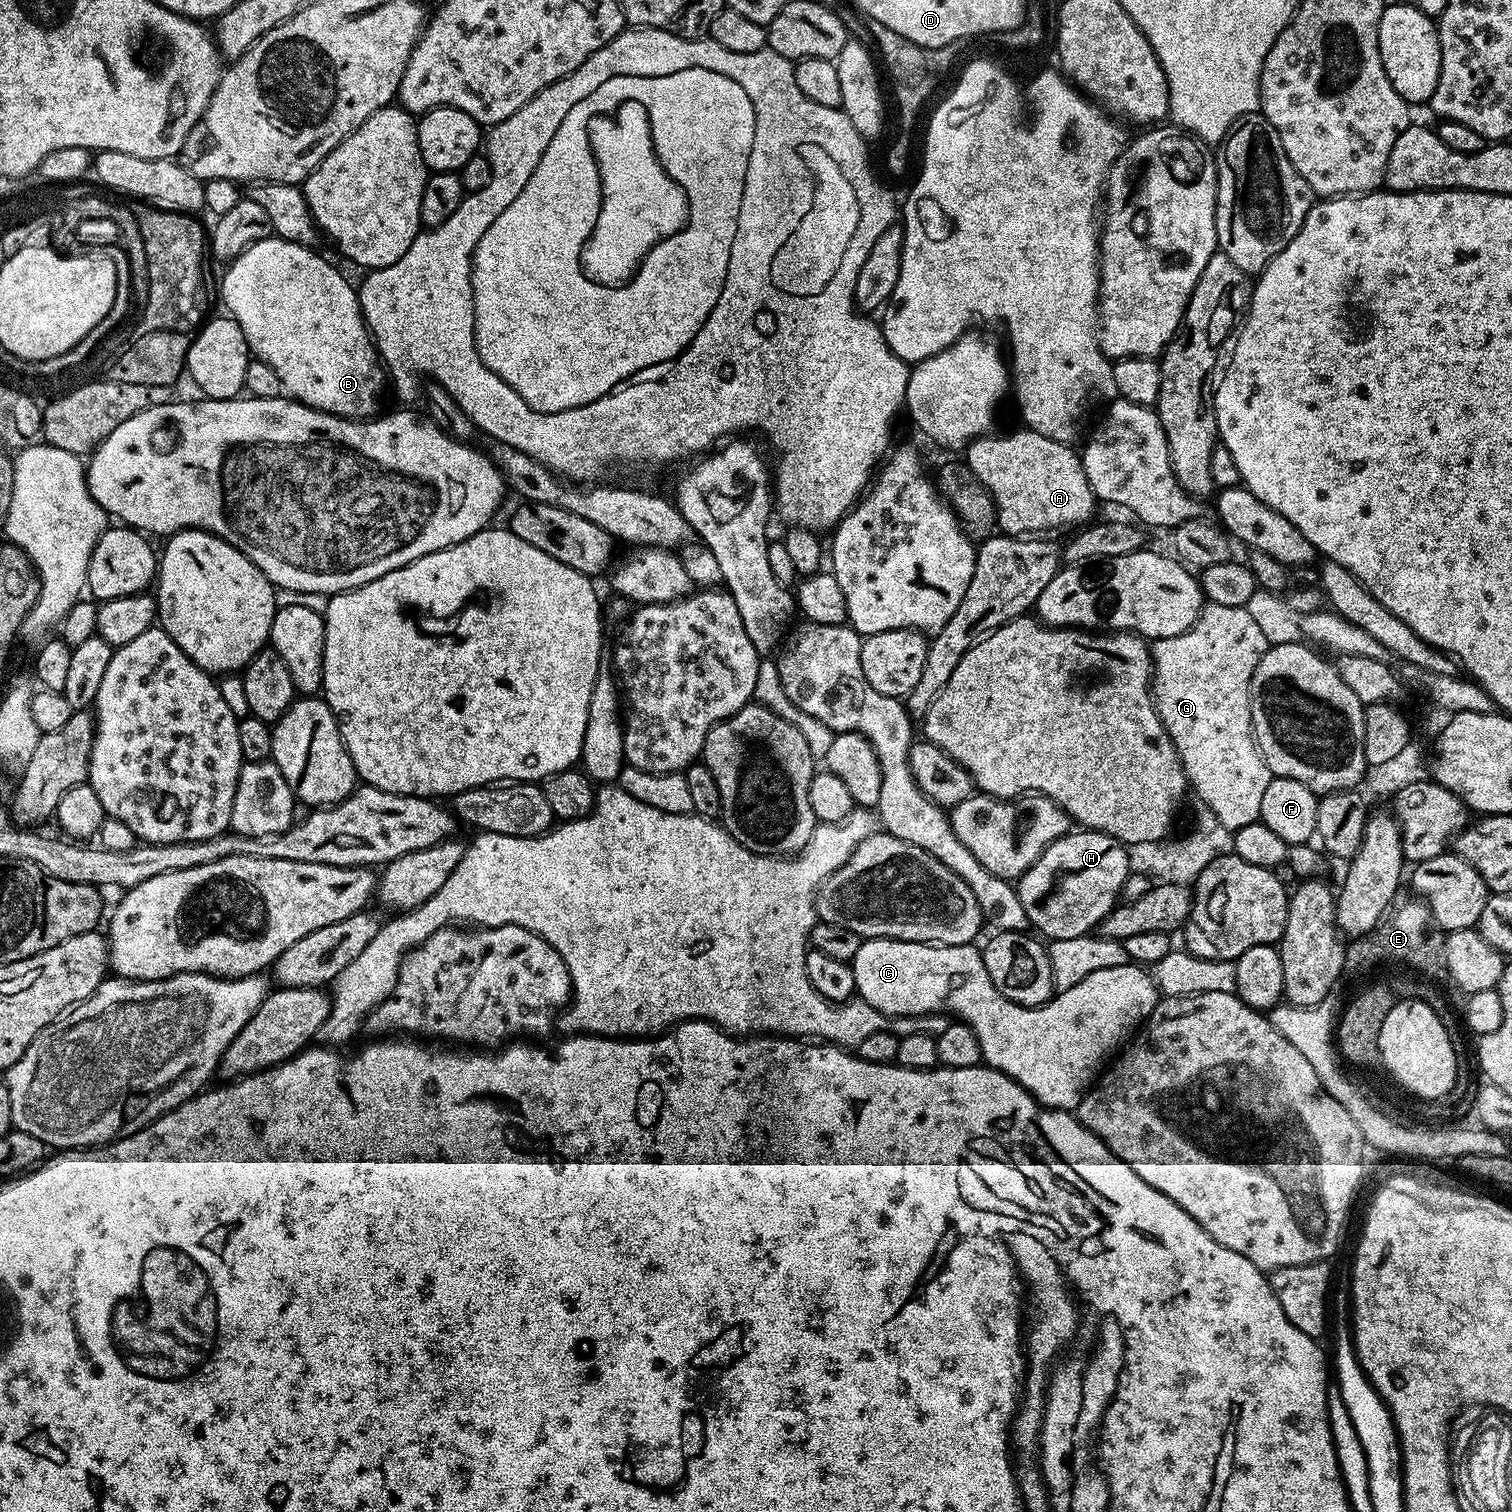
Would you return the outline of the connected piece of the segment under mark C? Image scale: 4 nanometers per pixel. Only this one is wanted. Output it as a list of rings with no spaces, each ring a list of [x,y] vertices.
[[[864,940],[858,954],[854,954],[850,962],[854,970],[856,996],[870,1002],[874,1010],[882,1010],[882,1014],[887,1016],[921,1016],[943,1012],[959,1018],[974,1030],[978,1046],[982,1046],[983,1063],[989,1068],[997,1068],[1011,1080],[1017,1080],[1046,1108],[1077,1108],[1084,1093],[1105,1071],[1110,1057],[1125,1047],[1129,1037],[1147,1021],[1148,1015],[1162,999],[1153,973],[1129,962],[1122,966],[1110,966],[1106,970],[1094,970],[1094,974],[1086,974],[1078,986],[1070,986],[1070,990],[1065,992],[1057,991],[1046,1004],[1027,1008],[1003,996],[994,982],[990,982],[990,974],[986,974],[984,965],[984,953],[976,947],[975,943],[946,946],[905,940]]]

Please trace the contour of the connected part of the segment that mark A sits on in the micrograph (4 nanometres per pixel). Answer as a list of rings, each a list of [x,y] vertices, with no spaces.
[[[1035,430],[1005,436],[977,436],[967,445],[966,463],[996,503],[996,523],[1005,536],[1048,534],[1051,528],[1084,526],[1093,519],[1098,501],[1088,485],[1079,455]]]

